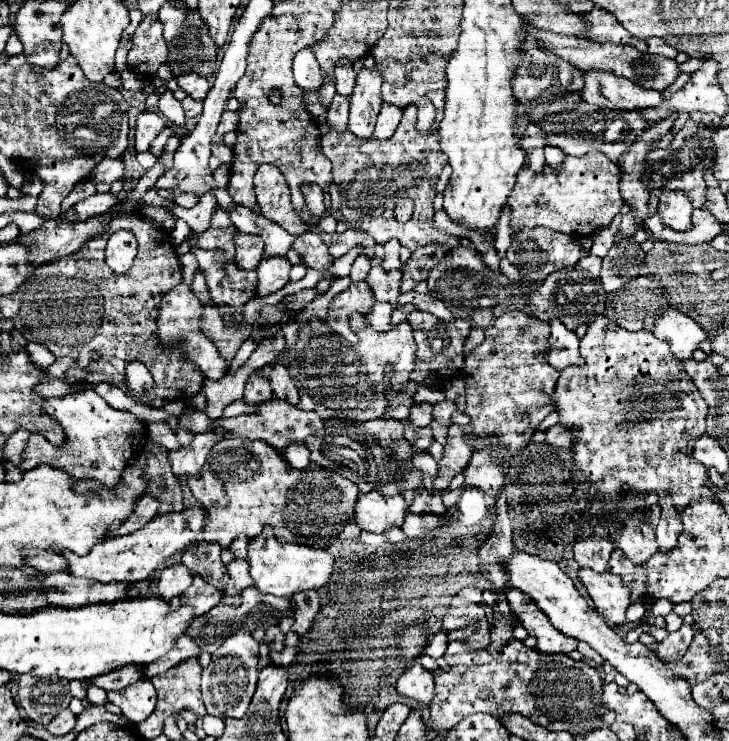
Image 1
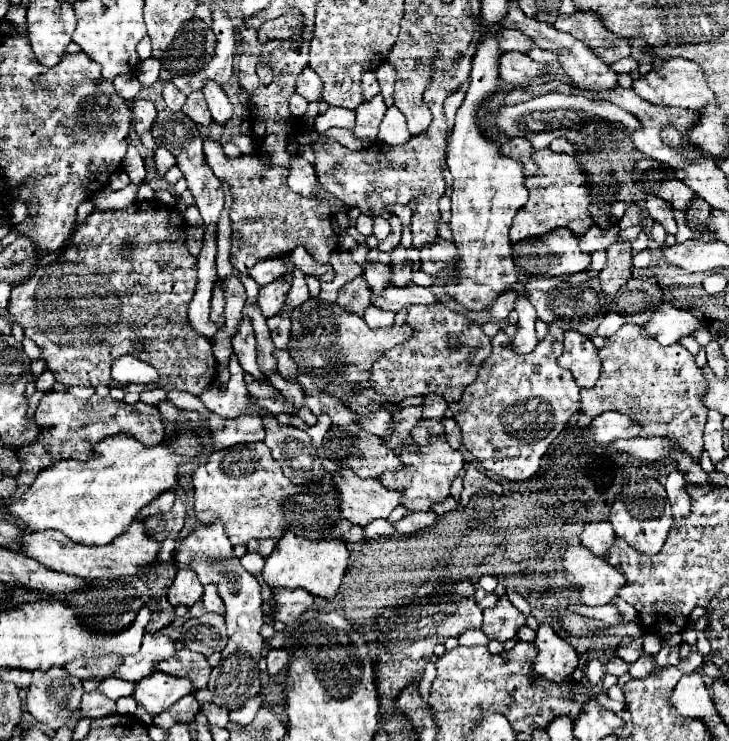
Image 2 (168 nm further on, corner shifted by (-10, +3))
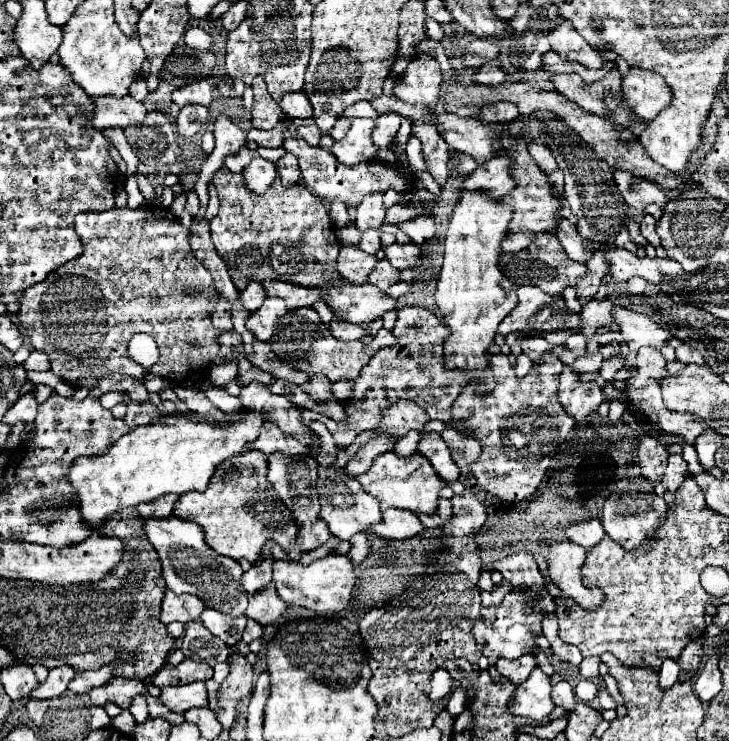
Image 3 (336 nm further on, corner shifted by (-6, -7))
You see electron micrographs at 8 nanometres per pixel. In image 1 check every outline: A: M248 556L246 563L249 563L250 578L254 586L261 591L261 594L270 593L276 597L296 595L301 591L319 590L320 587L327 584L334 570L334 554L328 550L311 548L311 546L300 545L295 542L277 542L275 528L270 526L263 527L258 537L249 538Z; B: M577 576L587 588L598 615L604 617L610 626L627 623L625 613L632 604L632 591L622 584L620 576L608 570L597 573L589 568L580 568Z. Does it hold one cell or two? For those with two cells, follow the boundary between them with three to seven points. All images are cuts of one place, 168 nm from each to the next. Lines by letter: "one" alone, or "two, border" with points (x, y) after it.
A: one
B: one

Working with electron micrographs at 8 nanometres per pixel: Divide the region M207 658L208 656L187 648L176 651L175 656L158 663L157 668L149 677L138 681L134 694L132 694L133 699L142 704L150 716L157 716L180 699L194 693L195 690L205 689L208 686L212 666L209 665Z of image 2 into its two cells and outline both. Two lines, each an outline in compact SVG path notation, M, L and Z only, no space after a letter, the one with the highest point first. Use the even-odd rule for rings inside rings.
M182 648L176 651L175 656L158 663L156 670L170 676L191 680L195 690L205 689L212 671L207 658L208 656L199 652Z
M155 669L149 677L138 681L132 697L154 717L194 692L191 680L170 676Z

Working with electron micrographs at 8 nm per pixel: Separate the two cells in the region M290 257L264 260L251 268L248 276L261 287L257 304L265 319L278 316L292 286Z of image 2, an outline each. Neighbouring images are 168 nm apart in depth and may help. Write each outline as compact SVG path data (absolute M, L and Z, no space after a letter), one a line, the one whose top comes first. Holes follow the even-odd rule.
M290 257L264 260L262 263L255 264L251 268L248 276L253 278L259 286L265 286L275 282L285 273L292 273L293 267L290 263Z
M285 273L284 276L281 276L275 282L260 286L257 304L260 305L260 311L265 316L265 319L270 319L281 313L281 307L286 301L291 286L292 273Z

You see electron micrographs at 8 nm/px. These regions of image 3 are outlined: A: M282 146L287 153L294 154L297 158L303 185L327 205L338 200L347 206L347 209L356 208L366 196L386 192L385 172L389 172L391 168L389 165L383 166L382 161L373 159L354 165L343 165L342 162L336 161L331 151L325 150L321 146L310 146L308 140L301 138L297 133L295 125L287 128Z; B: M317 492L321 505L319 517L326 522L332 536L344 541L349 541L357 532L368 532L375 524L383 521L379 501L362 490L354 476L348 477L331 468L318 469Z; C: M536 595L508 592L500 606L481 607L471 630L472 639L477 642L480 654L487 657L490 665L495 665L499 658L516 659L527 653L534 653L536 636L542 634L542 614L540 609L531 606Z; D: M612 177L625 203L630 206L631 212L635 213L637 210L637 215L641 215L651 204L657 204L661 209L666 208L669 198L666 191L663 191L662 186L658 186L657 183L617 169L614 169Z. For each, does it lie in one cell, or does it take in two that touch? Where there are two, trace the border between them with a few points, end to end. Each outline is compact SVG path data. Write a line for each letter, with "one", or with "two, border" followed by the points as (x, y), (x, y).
A: one
B: one
C: one
D: one

